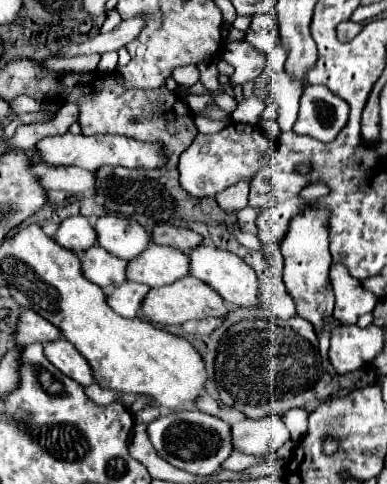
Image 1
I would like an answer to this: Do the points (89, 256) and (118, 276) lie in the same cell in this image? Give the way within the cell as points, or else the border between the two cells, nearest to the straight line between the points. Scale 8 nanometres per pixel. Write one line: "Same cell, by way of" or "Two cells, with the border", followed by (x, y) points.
Same cell, by way of (99, 262)

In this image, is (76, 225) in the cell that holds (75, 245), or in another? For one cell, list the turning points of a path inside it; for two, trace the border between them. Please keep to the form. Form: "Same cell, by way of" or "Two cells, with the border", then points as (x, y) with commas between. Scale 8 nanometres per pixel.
Same cell, by way of (79, 241)

